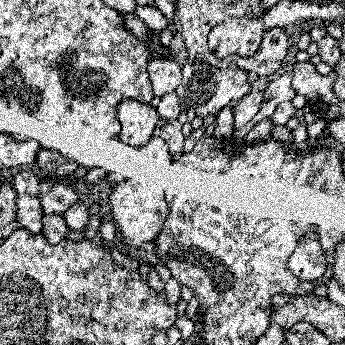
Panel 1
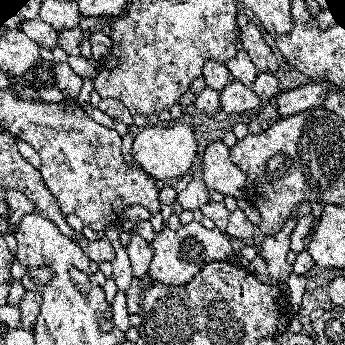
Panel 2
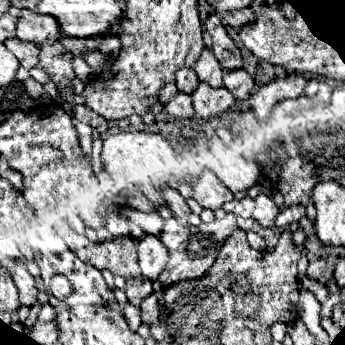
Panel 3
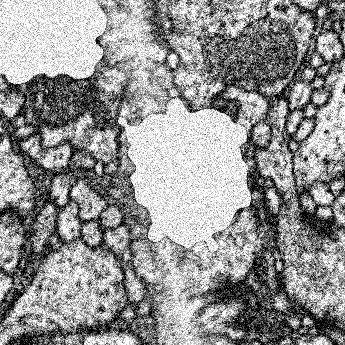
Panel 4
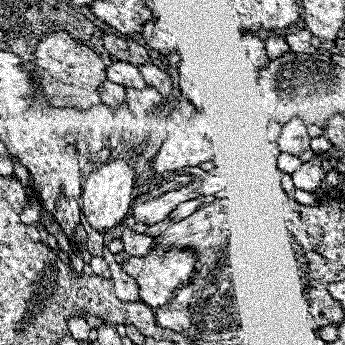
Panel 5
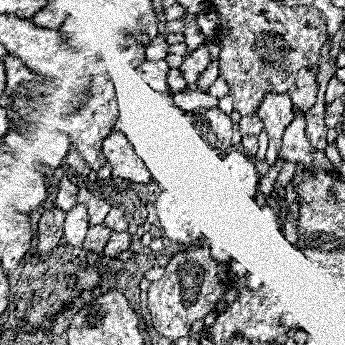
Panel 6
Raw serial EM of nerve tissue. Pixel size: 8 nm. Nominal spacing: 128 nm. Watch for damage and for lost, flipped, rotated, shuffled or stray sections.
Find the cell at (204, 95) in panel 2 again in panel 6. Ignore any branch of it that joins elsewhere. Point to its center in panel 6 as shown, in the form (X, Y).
(117, 220)

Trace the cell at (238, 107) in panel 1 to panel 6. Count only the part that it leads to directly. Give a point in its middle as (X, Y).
(294, 144)

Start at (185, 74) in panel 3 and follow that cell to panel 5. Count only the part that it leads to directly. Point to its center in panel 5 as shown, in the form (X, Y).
(112, 94)

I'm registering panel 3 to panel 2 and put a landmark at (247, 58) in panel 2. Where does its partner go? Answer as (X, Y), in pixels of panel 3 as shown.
(221, 52)

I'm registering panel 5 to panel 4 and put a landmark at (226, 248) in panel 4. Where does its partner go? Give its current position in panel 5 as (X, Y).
(62, 198)

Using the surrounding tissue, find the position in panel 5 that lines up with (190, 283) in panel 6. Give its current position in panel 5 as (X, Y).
(55, 179)

